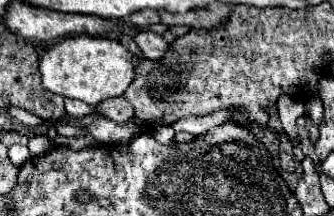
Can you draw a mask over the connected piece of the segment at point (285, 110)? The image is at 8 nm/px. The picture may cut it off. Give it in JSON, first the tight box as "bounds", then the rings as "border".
{"bounds":[277,95,305,139],"border":[[[287,95],[279,97],[277,101],[277,111],[279,111],[279,119],[281,119],[281,125],[283,125],[283,131],[287,133],[289,139],[295,139],[297,137],[297,117],[301,117],[305,113],[305,105],[299,103],[297,99],[291,99]]]}

